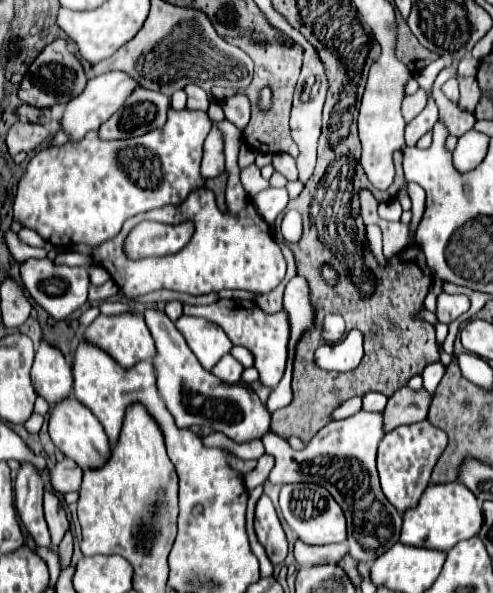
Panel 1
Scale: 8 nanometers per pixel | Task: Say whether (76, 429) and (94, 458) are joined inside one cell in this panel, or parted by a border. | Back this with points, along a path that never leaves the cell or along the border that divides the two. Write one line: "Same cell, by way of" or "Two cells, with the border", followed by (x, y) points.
Same cell, by way of (83, 444)

